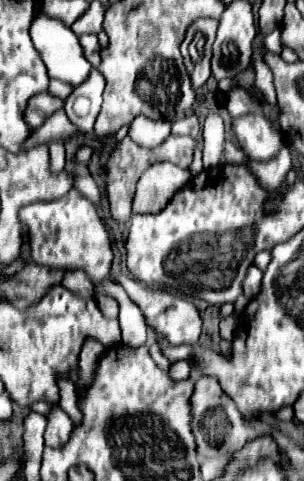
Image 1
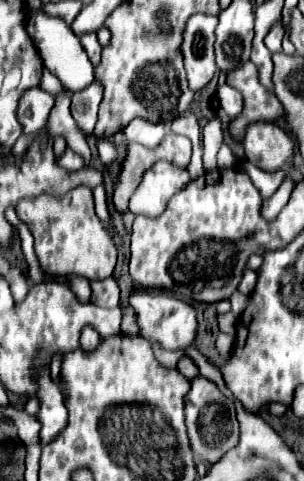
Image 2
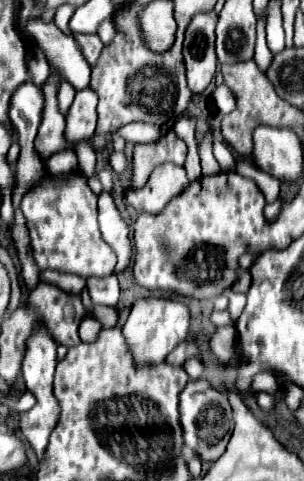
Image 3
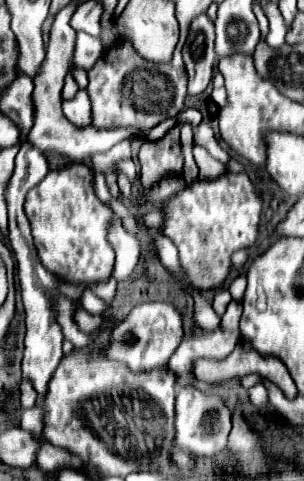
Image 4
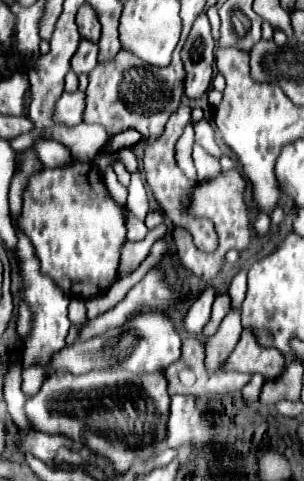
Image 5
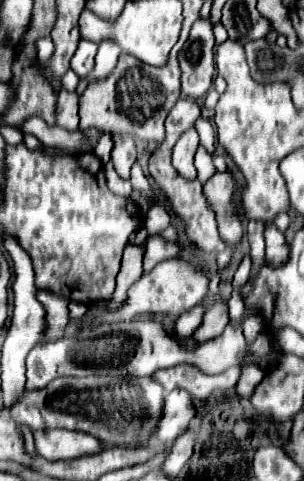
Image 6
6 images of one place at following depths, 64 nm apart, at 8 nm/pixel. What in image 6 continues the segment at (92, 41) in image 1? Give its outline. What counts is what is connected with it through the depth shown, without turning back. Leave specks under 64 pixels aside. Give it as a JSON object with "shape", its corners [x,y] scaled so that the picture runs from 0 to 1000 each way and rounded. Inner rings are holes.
{"shape":[[[263,83],[257,91],[257,104],[250,112],[237,116],[237,146],[257,154],[257,158],[289,158],[303,146],[309,146],[309,116],[316,116],[316,104],[322,96],[309,87],[289,87],[289,83]]]}

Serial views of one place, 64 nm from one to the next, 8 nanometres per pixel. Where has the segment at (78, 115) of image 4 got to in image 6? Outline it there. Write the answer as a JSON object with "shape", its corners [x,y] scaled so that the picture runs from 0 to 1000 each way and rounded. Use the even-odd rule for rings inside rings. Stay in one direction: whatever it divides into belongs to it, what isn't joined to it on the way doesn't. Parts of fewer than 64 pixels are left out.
{"shape":[[[197,187],[191,191],[191,216],[184,216],[184,262],[204,262],[217,270],[257,270],[257,195]]]}

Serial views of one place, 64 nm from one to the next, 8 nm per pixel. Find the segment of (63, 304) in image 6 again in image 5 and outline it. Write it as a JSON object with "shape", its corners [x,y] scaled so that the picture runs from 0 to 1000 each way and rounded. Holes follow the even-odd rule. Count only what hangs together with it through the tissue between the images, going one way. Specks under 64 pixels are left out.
{"shape":[[[53,474],[53,491],[59,491],[59,507],[53,507],[53,536],[66,541],[59,557],[66,557],[66,574],[72,574],[72,615],[79,628],[92,632],[99,649],[105,649],[105,665],[99,665],[99,694],[86,703],[79,715],[79,740],[72,740],[72,769],[99,765],[99,761],[138,761],[145,773],[164,769],[171,757],[171,740],[184,732],[197,732],[217,715],[211,703],[230,686],[230,665],[224,665],[224,628],[230,615],[211,611],[184,586],[171,578],[158,578],[158,570],[138,565],[132,557],[132,541],[118,532],[118,520],[105,511],[105,503],[92,499],[92,491]]]}

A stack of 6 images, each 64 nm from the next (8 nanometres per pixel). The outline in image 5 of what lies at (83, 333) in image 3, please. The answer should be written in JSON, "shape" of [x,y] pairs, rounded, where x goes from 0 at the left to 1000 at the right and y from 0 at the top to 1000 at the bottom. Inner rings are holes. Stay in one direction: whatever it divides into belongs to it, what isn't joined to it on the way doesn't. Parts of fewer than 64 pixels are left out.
{"shape":[[[237,620],[230,624],[224,661],[230,661],[230,669],[243,669],[257,678],[276,678],[289,669],[289,661],[283,661],[283,636],[276,636],[276,624],[270,620]]]}

